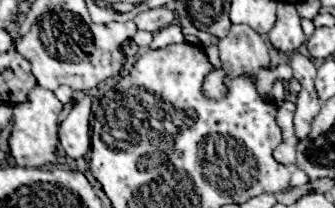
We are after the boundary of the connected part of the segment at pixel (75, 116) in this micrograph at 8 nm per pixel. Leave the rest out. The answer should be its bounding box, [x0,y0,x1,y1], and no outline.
[60,96,90,158]

